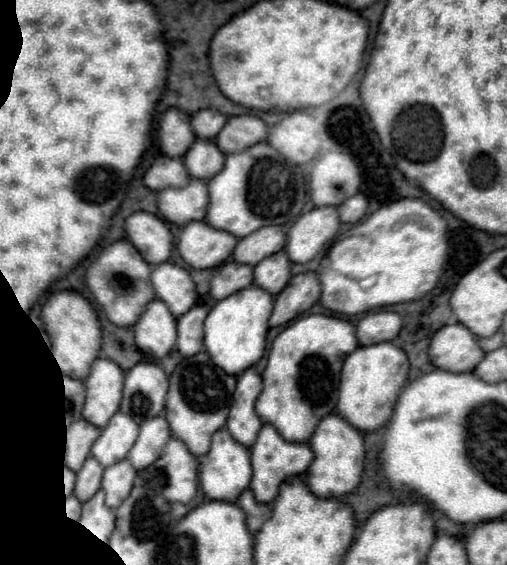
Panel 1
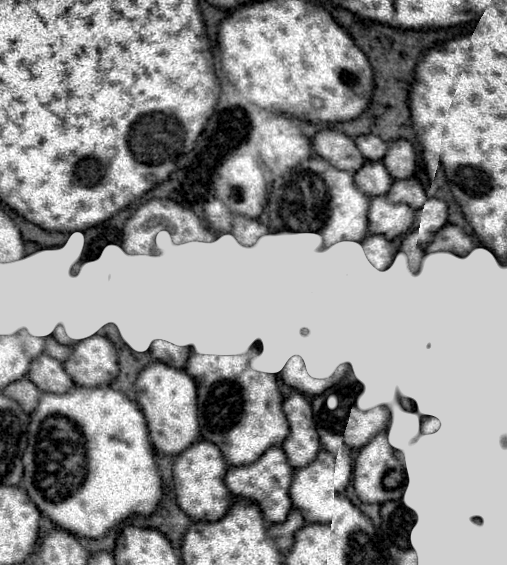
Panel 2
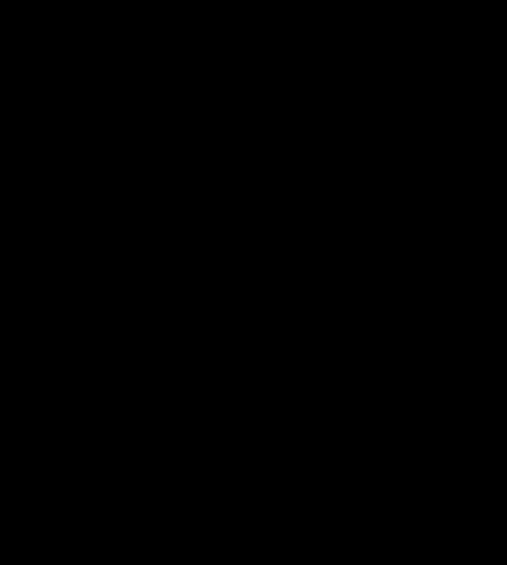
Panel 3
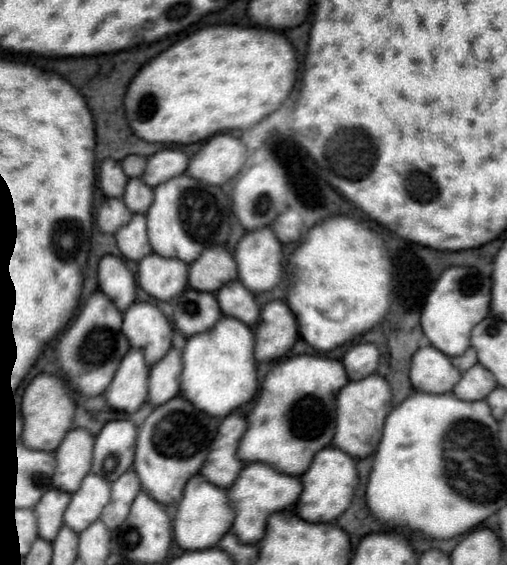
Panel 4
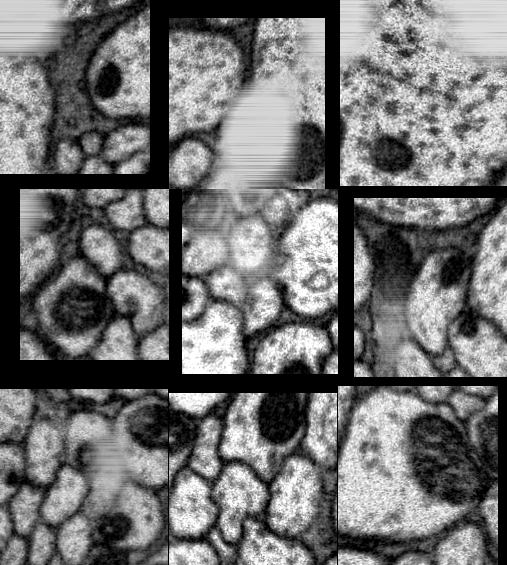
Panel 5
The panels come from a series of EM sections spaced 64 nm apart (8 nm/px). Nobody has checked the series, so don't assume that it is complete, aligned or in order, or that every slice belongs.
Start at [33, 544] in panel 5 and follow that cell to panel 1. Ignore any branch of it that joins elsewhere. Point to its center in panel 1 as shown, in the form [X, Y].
[88, 481]

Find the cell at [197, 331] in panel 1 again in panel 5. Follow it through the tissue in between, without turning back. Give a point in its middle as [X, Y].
[156, 350]

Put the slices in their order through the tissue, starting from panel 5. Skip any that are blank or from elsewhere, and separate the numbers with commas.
5, 4, 2, 1

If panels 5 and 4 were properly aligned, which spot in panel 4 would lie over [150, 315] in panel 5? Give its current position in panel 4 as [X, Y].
[160, 346]

